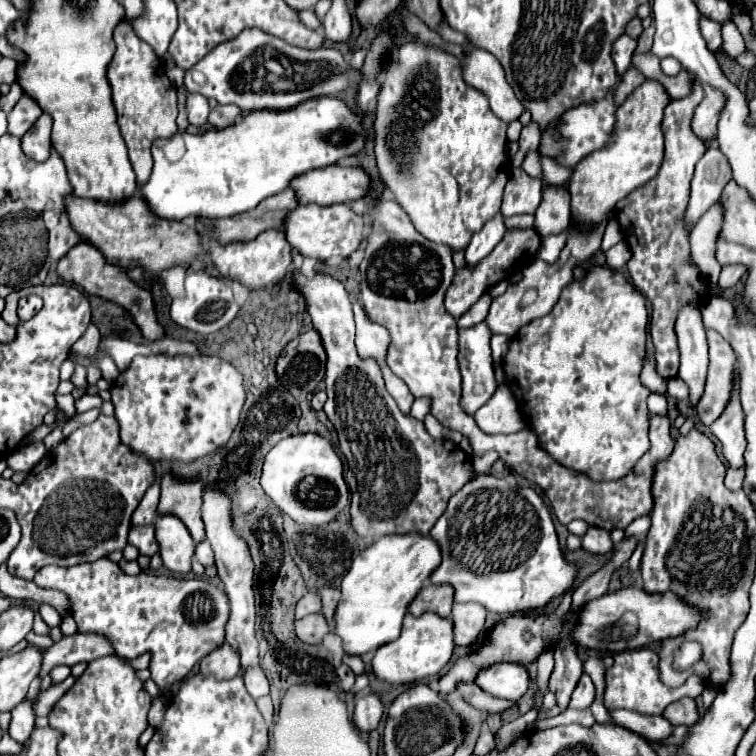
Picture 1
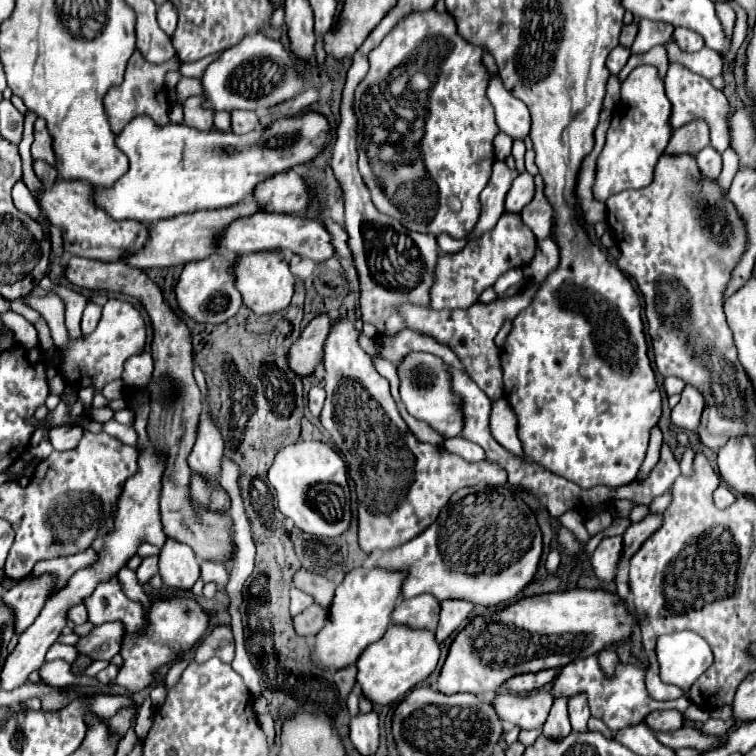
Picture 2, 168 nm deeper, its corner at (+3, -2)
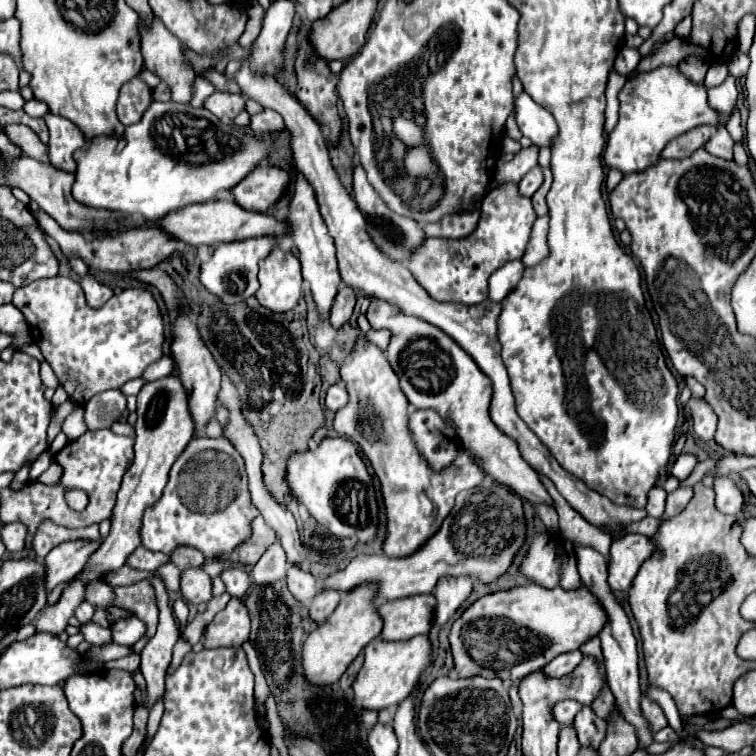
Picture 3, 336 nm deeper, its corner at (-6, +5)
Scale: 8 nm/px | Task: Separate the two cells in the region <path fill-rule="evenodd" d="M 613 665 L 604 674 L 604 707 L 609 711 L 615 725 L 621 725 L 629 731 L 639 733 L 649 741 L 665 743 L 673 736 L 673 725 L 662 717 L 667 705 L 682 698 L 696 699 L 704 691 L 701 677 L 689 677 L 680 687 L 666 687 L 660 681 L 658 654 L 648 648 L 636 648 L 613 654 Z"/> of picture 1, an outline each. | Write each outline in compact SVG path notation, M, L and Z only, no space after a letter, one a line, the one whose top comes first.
M636 648L613 654L613 665L604 674L604 707L608 711L625 709L638 713L639 716L661 715L667 705L682 698L696 699L704 691L705 684L701 677L689 677L680 687L666 687L660 681L658 671L658 654L648 648Z
M625 709L609 711L609 714L615 725L639 733L649 741L665 743L673 736L673 725L661 715L639 716L638 713L627 712Z

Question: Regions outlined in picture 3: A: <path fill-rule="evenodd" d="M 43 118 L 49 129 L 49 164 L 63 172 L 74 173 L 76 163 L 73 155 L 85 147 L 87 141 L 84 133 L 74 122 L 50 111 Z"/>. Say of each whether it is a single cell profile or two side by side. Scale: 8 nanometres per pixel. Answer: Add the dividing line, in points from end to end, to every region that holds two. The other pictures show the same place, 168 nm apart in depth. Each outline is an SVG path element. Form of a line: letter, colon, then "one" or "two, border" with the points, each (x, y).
A: one

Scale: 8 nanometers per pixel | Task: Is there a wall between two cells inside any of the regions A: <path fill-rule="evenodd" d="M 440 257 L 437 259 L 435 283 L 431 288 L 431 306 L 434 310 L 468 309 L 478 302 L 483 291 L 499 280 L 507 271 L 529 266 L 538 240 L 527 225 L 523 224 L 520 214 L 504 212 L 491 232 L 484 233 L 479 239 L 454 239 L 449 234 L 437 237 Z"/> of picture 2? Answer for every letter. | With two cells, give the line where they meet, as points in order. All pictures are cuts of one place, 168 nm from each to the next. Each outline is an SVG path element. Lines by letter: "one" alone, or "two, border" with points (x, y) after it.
A: two, border (468, 240), (460, 250), (441, 255)

